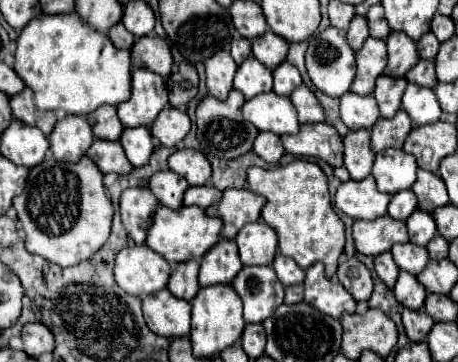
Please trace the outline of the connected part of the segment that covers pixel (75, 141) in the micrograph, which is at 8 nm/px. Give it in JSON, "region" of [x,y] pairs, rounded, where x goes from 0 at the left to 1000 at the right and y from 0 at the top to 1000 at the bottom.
{"region":[[[142,318],[133,334],[124,334],[107,395],[120,439],[133,445],[172,445],[186,417],[199,406],[203,367],[186,323],[172,318]]]}

